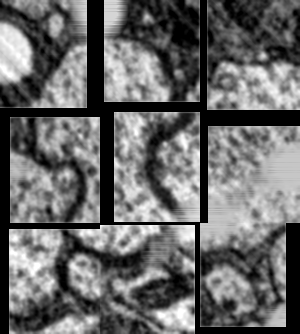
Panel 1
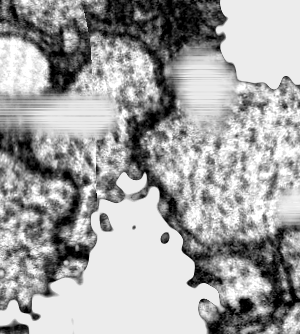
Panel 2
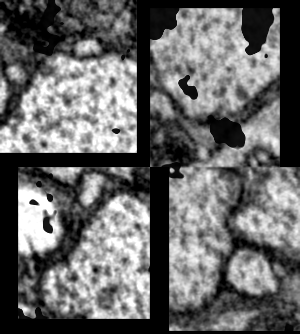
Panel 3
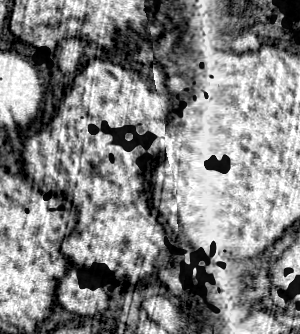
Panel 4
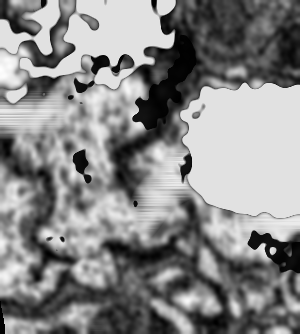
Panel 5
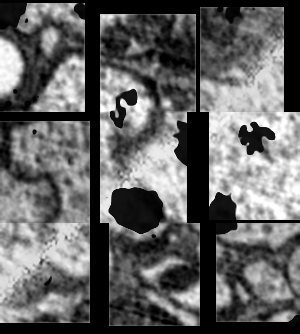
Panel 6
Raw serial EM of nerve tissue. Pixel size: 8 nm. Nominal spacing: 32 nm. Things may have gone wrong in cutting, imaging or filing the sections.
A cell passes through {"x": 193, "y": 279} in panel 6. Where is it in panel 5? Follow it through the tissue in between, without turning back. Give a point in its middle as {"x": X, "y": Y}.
{"x": 199, "y": 299}

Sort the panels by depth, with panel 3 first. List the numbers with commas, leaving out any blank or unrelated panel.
3, 4, 5, 6, 1, 2

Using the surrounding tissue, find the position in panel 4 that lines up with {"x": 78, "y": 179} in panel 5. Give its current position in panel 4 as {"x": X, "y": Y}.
{"x": 103, "y": 197}

